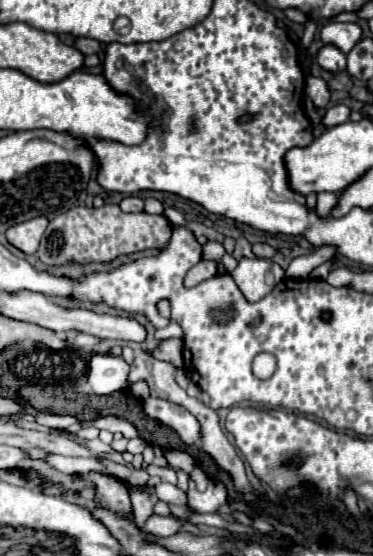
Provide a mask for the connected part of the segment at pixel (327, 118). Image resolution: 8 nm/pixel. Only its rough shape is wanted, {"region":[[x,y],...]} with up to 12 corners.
{"region":[[343,104],[326,109],[322,124],[326,127],[349,119],[351,109]]}

